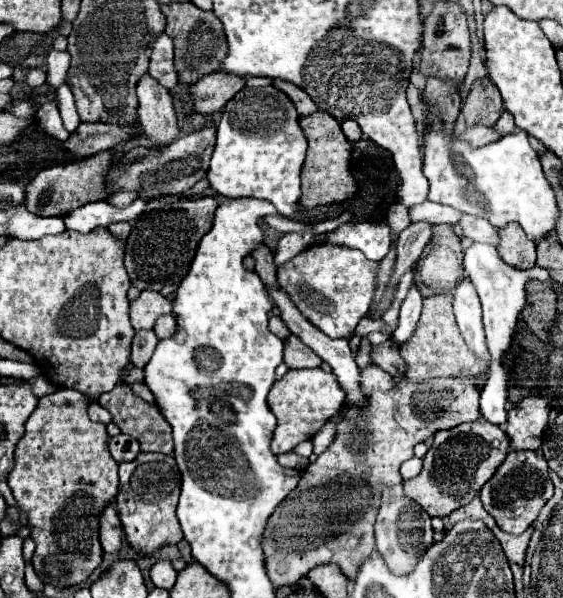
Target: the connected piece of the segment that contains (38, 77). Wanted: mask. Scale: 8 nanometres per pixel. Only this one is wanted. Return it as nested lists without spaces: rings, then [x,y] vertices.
[[[31,69],[27,75],[25,75],[25,81],[29,87],[39,87],[45,83],[45,71],[43,69]]]

